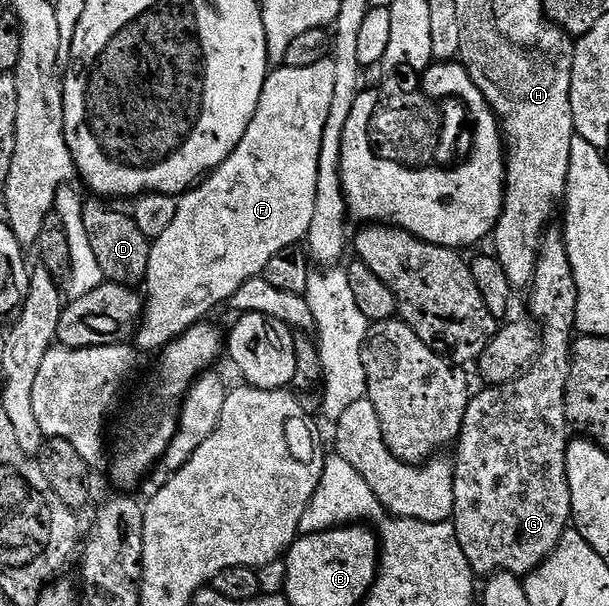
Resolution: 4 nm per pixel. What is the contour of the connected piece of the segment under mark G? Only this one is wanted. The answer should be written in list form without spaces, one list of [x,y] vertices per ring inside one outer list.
[[[549,235],[545,239],[544,247],[540,251],[540,262],[536,267],[536,274],[530,285],[532,291],[532,313],[531,319],[538,322],[538,327],[542,333],[540,342],[540,357],[537,358],[535,366],[522,378],[518,378],[512,384],[497,384],[495,386],[485,387],[485,392],[477,391],[472,397],[466,410],[464,426],[460,431],[460,439],[456,456],[454,455],[454,514],[451,523],[456,525],[458,540],[462,550],[466,554],[466,560],[469,562],[475,575],[480,578],[487,578],[498,572],[509,572],[521,578],[527,577],[536,571],[543,564],[544,560],[558,546],[558,542],[563,538],[564,533],[569,531],[570,521],[572,518],[572,503],[570,502],[570,486],[566,478],[566,450],[570,443],[570,425],[568,415],[566,414],[566,382],[570,374],[572,365],[572,345],[574,343],[574,333],[577,331],[576,311],[578,310],[579,292],[576,289],[574,270],[571,266],[571,260],[568,257],[568,247],[565,241],[558,235]]]

